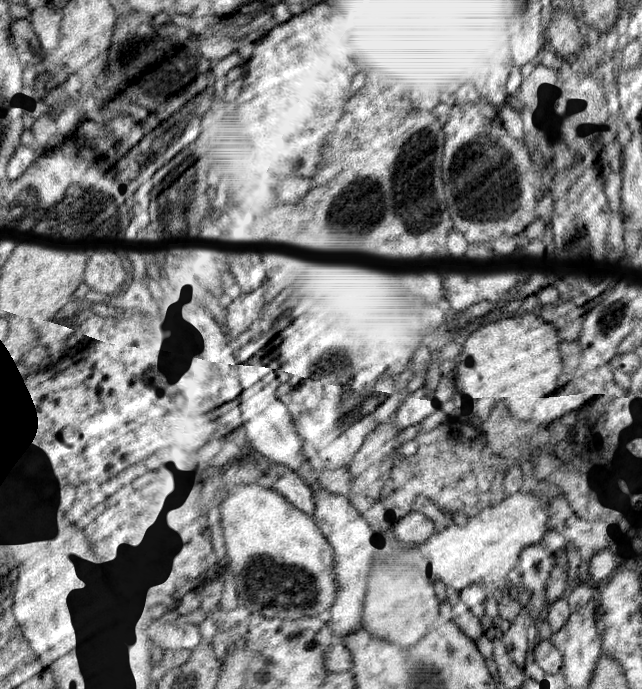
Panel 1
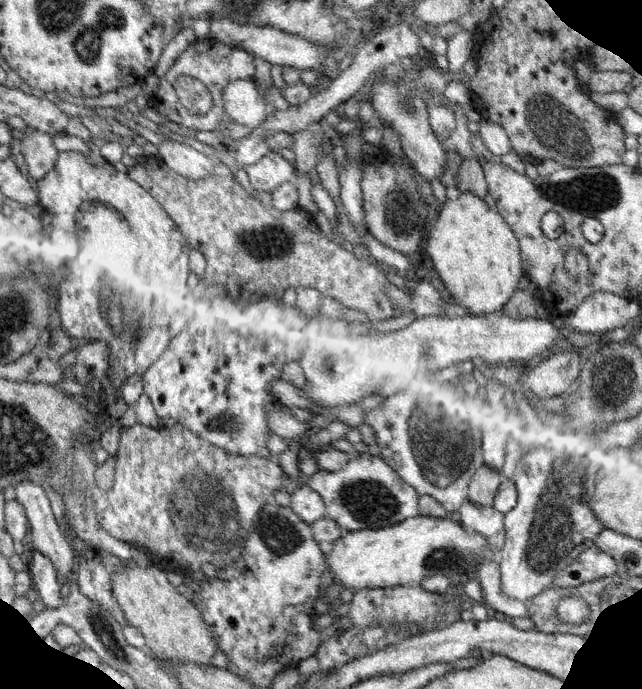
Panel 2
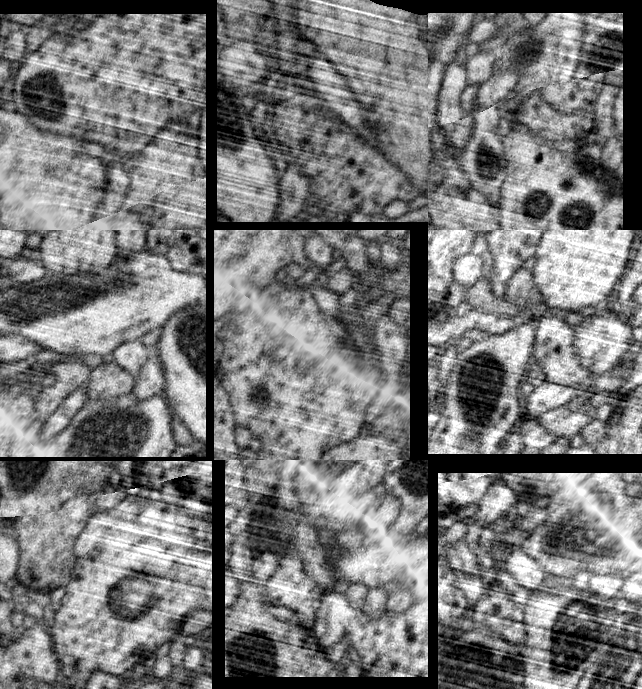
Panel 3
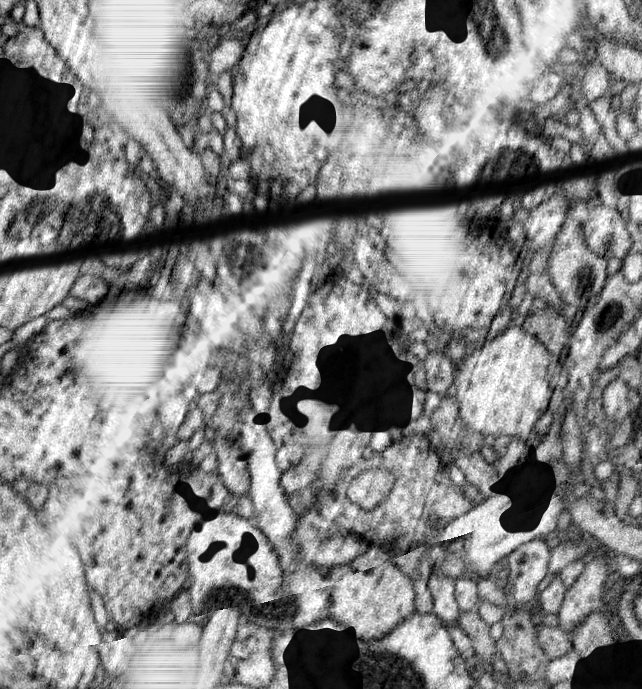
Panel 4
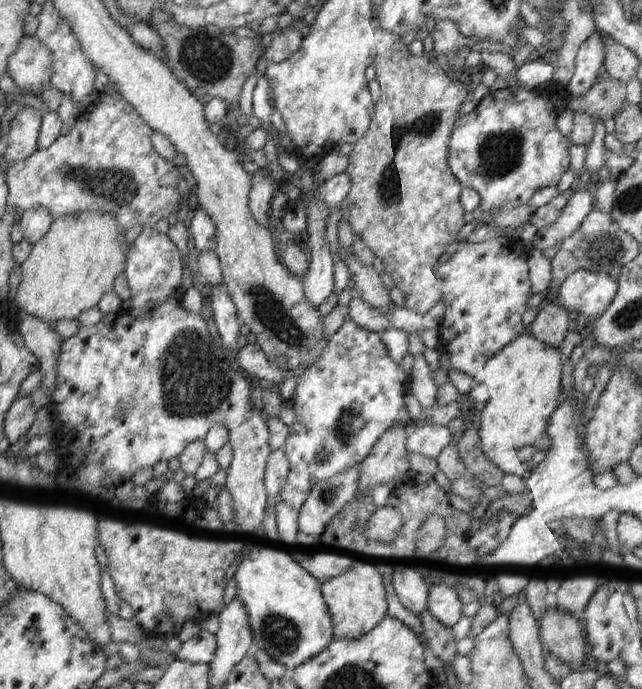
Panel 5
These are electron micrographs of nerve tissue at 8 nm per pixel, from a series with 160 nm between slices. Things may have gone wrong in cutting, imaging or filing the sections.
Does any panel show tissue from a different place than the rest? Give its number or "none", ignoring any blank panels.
none

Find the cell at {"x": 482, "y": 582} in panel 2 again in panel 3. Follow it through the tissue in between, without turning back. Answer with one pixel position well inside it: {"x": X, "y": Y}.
{"x": 240, "y": 62}

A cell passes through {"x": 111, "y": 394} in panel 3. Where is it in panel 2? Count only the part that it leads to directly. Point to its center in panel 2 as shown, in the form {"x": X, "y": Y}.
{"x": 484, "y": 486}

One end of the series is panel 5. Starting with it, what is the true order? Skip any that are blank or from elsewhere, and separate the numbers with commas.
5, 4, 1, 3, 2

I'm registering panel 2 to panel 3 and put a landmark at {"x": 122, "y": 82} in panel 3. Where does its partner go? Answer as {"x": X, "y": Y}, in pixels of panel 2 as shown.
{"x": 252, "y": 604}

